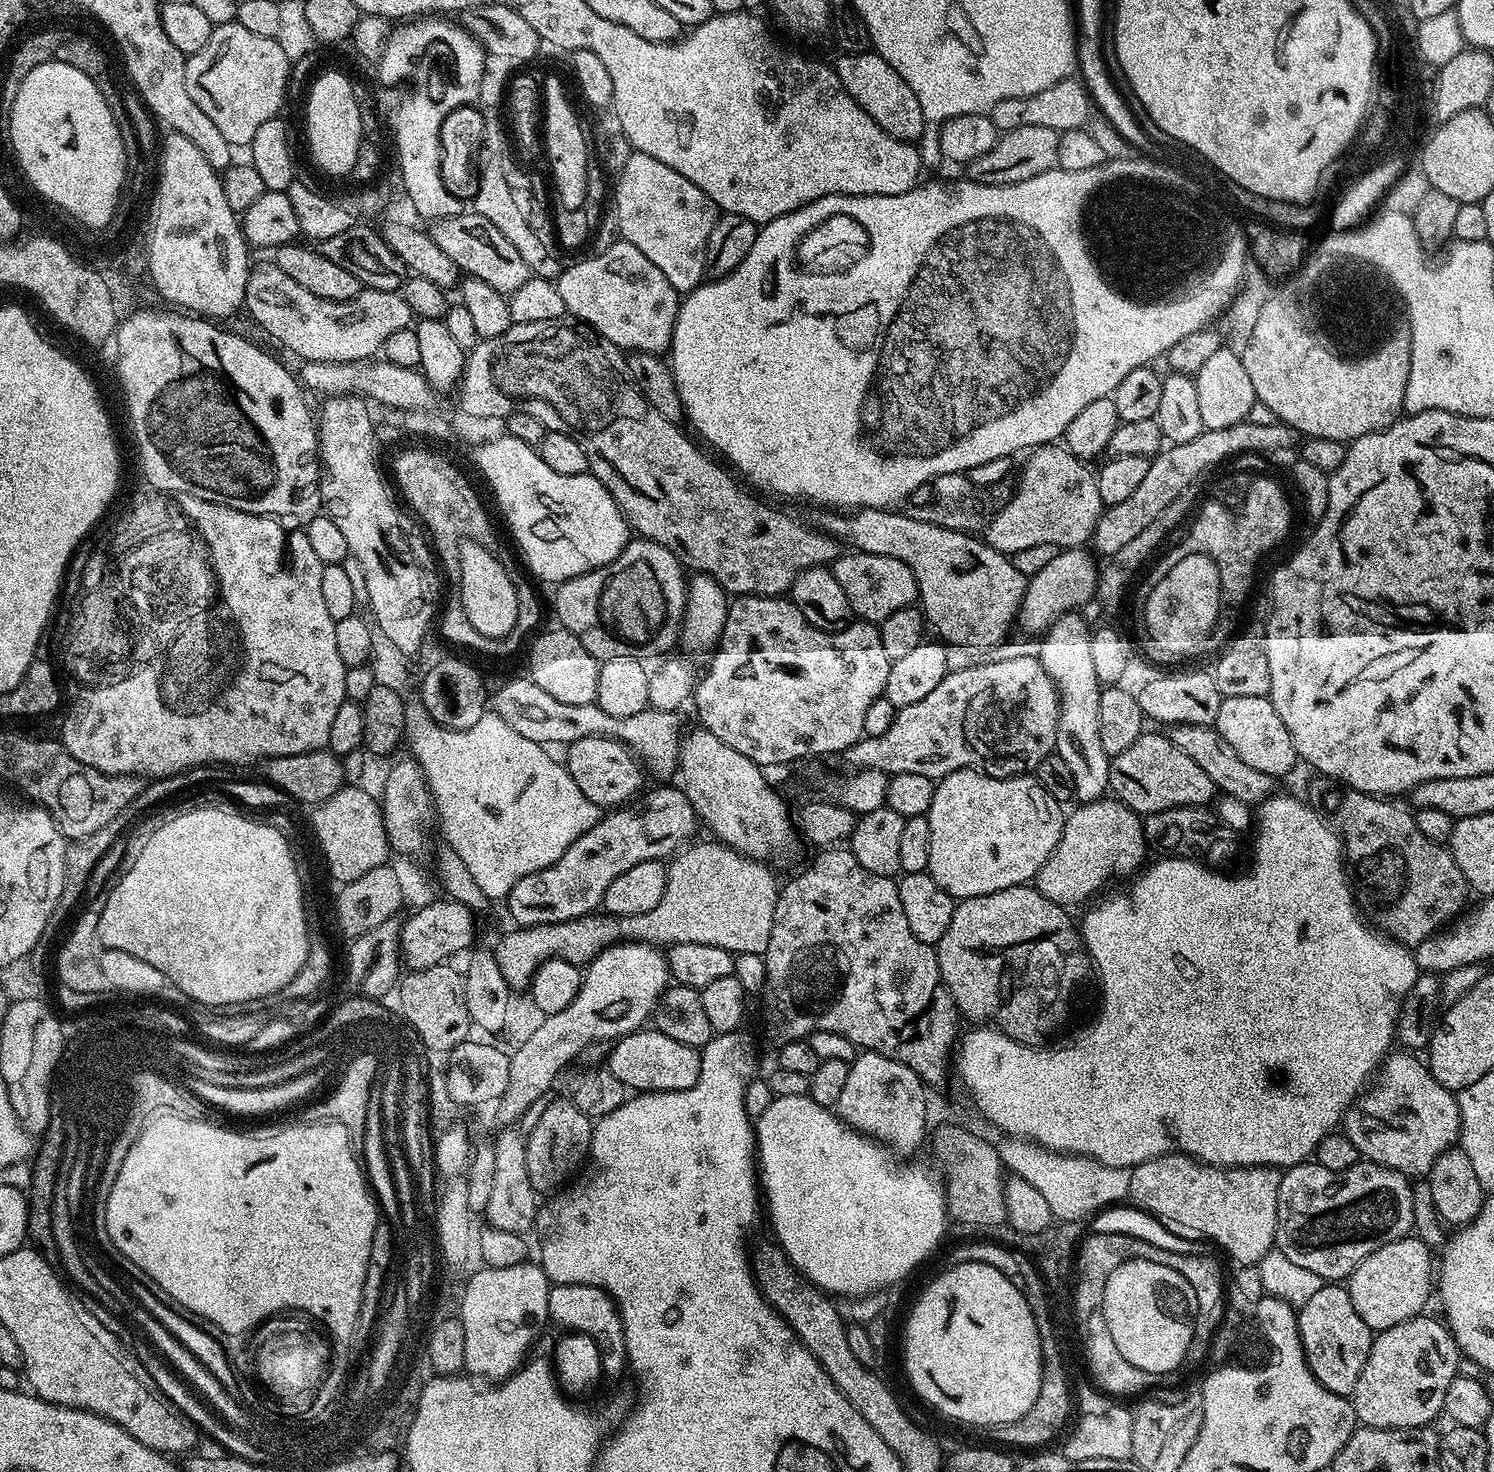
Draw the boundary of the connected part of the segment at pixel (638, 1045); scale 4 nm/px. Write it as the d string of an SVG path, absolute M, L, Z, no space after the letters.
M645 1026L626 1034L609 1048L612 1049L608 1052L606 1069L624 1084L625 1089L636 1094L690 1090L702 1074L701 1049L686 1046L686 1042L678 1042L662 1034L654 1026Z

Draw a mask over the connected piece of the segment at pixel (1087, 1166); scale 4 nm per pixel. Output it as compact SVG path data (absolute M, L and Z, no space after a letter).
M1004 1138L1004 1141L999 1141L998 1147L1005 1169L1015 1179L1030 1182L1030 1186L1034 1186L1034 1190L1038 1190L1038 1194L1042 1194L1042 1199L1049 1204L1057 1221L1087 1221L1101 1209L1128 1200L1130 1171L1127 1168L1106 1166L1091 1156L1051 1152L1031 1140L1019 1138Z

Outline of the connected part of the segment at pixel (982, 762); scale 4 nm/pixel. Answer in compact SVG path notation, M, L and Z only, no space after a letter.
M1037 657L1009 658L992 664L980 663L970 666L968 669L951 669L942 678L942 682L938 682L938 686L934 686L933 692L926 694L926 698L920 699L919 702L913 702L912 705L905 708L897 708L894 723L890 726L890 730L886 730L886 734L865 736L863 740L846 749L842 756L843 759L848 759L849 769L852 770L873 768L874 770L882 770L888 773L889 777L897 776L898 774L926 774L926 778L930 778L933 782L942 779L946 774L954 774L963 768L975 768L994 778L1022 776L1035 773L1038 762L1042 762L1042 758L1053 755L1056 747L1056 731L1058 730L1059 717L1060 692L1054 686L1050 674L1046 674L1046 670L1041 666Z

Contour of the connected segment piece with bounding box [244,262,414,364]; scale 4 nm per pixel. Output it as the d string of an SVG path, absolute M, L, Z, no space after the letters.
M275 262L260 264L251 269L246 282L246 298L244 308L249 312L278 343L284 348L289 348L296 355L301 356L301 361L310 360L318 362L338 362L339 364L354 364L368 362L372 356L383 349L386 338L397 330L409 327L414 317L410 306L406 306L403 295L399 291L387 292L386 290L374 290L361 287L360 293L349 300L331 300L330 298L318 298L318 294L310 294L306 286L298 286L286 270L279 268Z

